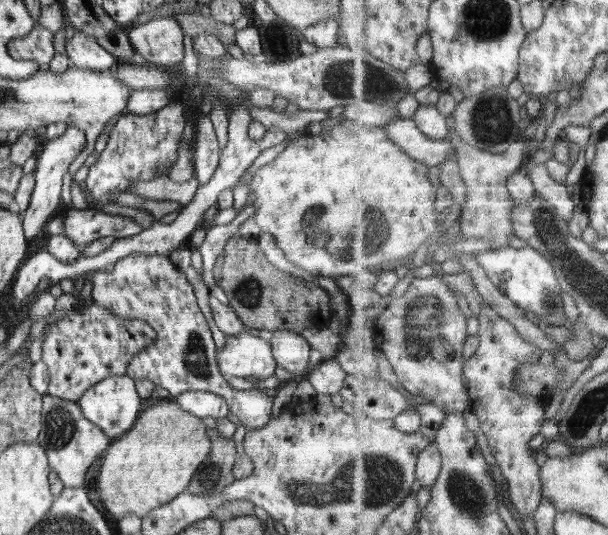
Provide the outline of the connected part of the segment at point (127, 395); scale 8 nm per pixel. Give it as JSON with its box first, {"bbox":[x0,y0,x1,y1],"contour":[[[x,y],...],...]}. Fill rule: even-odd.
{"bbox":[77,374,142,439],"contour":[[[128,374],[110,376],[85,391],[84,395],[77,401],[78,406],[84,412],[84,416],[92,421],[94,425],[98,425],[109,439],[114,439],[114,437],[120,437],[122,433],[127,433],[132,429],[138,419],[138,415],[140,415],[142,398],[138,395],[138,390],[136,390],[136,384],[134,383],[135,381]]]}

